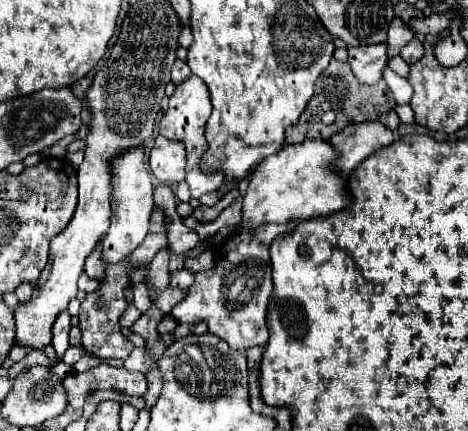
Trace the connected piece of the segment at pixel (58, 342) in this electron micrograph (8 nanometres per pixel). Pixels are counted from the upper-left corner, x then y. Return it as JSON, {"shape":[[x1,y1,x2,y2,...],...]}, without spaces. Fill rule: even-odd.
{"shape":[[63,310,59,316,57,316,57,322,53,324,53,342,51,346,55,348,57,356,63,358,65,350,69,348,69,330,71,330,71,324,69,324,71,316,67,310]]}

